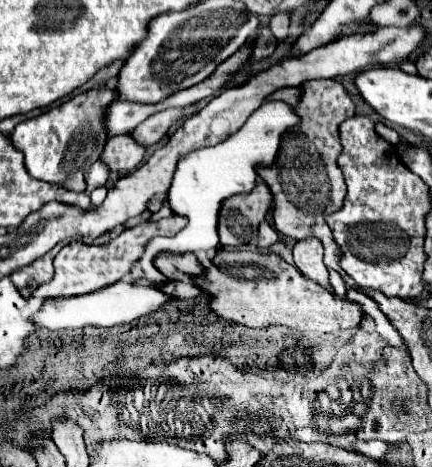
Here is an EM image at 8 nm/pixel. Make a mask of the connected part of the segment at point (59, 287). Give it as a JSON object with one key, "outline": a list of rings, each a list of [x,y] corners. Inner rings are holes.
{"outline":[[[170,216],[166,220],[160,222],[144,222],[140,226],[134,228],[126,228],[120,236],[116,236],[114,240],[110,240],[108,244],[102,246],[94,246],[94,244],[84,244],[80,240],[72,240],[70,244],[66,244],[54,258],[54,276],[50,282],[38,286],[38,290],[34,292],[38,298],[46,300],[46,298],[66,298],[66,296],[80,296],[80,294],[88,294],[100,288],[106,288],[118,280],[122,280],[126,274],[130,274],[132,262],[140,258],[144,244],[158,236],[158,234],[170,234],[174,236],[182,226],[186,224],[186,218],[178,218],[178,216]]]}

